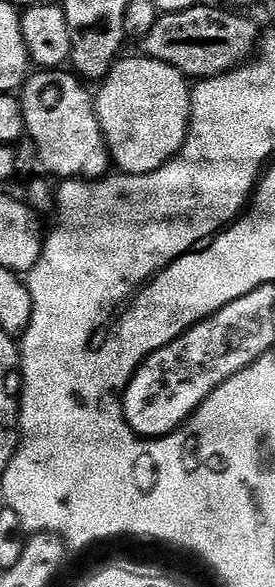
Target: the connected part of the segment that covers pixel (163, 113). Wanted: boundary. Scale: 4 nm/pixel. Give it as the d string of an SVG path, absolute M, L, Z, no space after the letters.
M144 56L121 58L112 65L111 71L103 78L101 90L95 94L95 112L111 155L114 167L124 175L140 176L156 172L179 152L187 140L191 121L191 86L186 76L157 59Z

